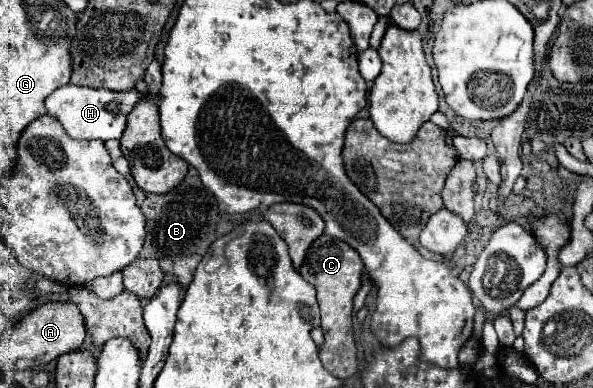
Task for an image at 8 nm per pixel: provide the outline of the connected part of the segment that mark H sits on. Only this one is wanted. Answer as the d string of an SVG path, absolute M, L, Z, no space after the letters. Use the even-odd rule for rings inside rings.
M153 60L145 72L145 82L149 86L149 92L139 92L139 90L127 90L127 92L115 92L115 90L105 90L105 88L89 88L89 86L75 86L75 84L65 84L57 88L51 96L47 96L45 106L47 112L57 118L67 134L77 140L109 140L109 138L121 138L125 130L125 122L133 106L137 106L139 100L143 98L155 98L159 96L161 88L161 70L159 62Z

